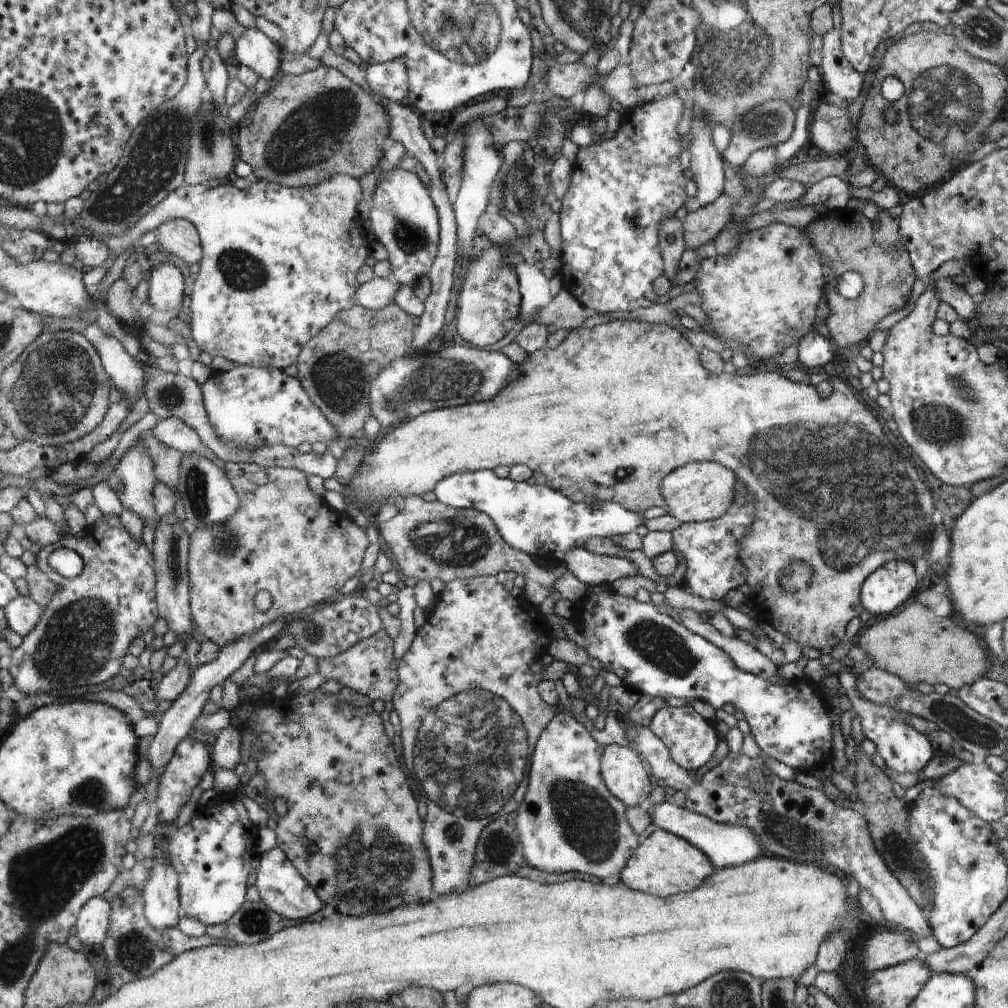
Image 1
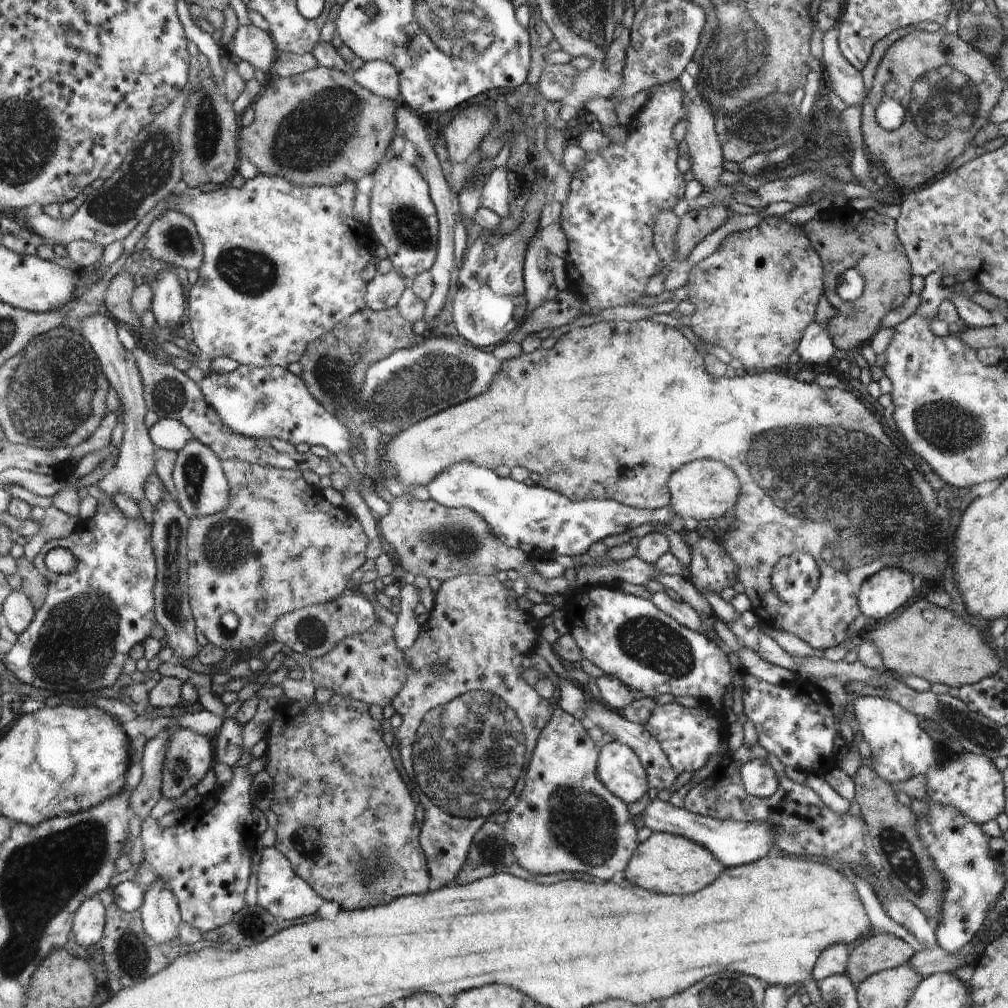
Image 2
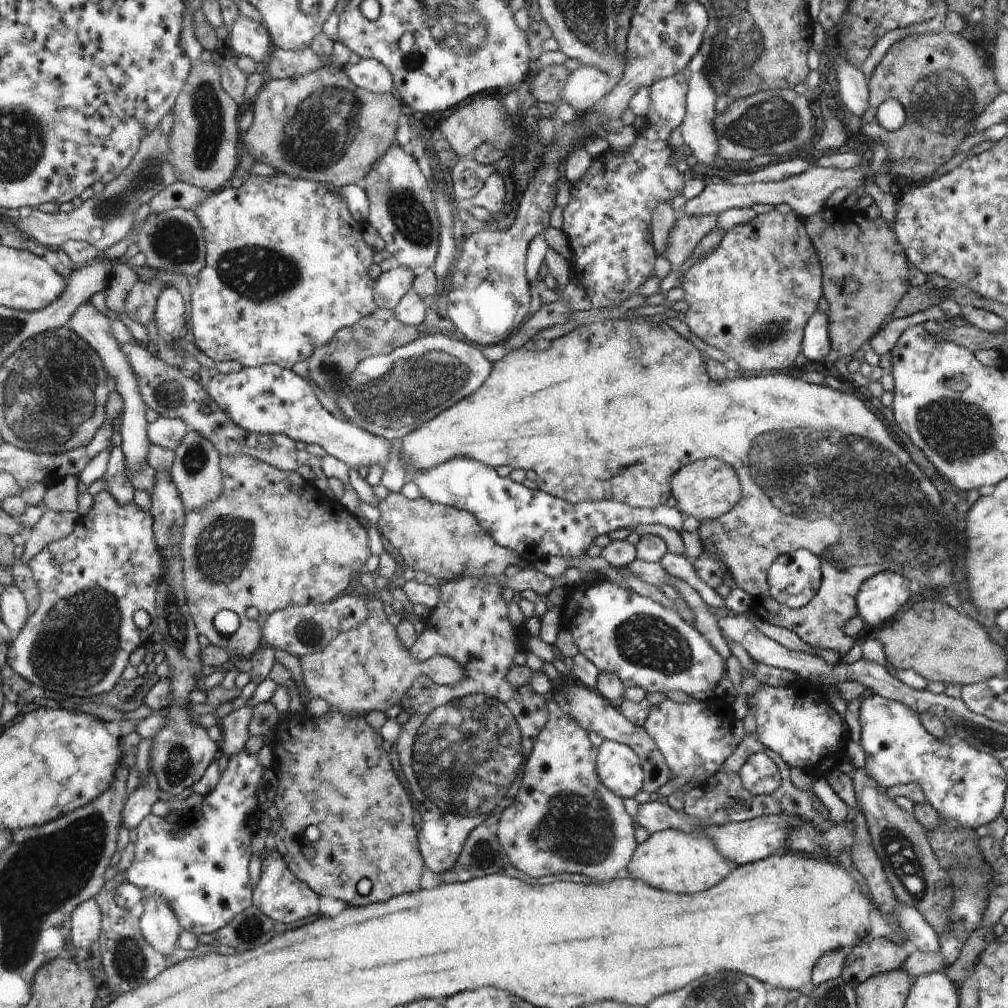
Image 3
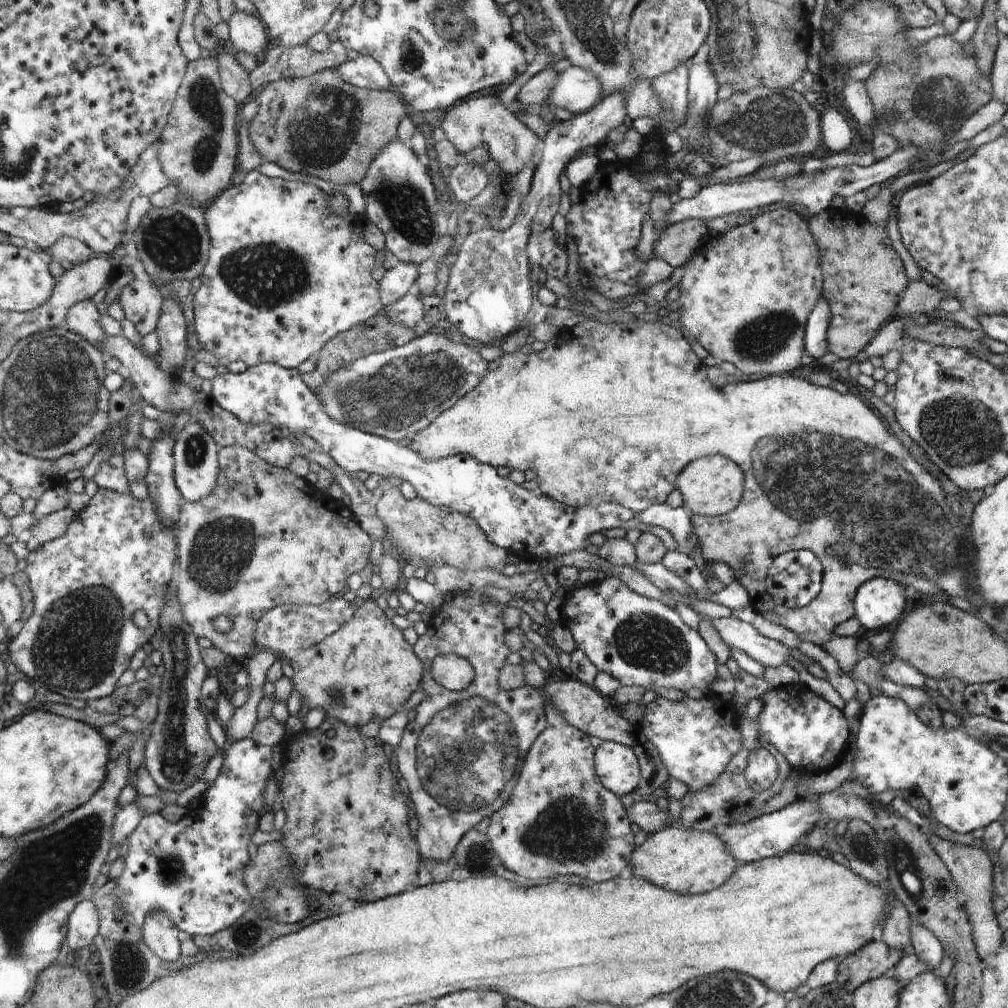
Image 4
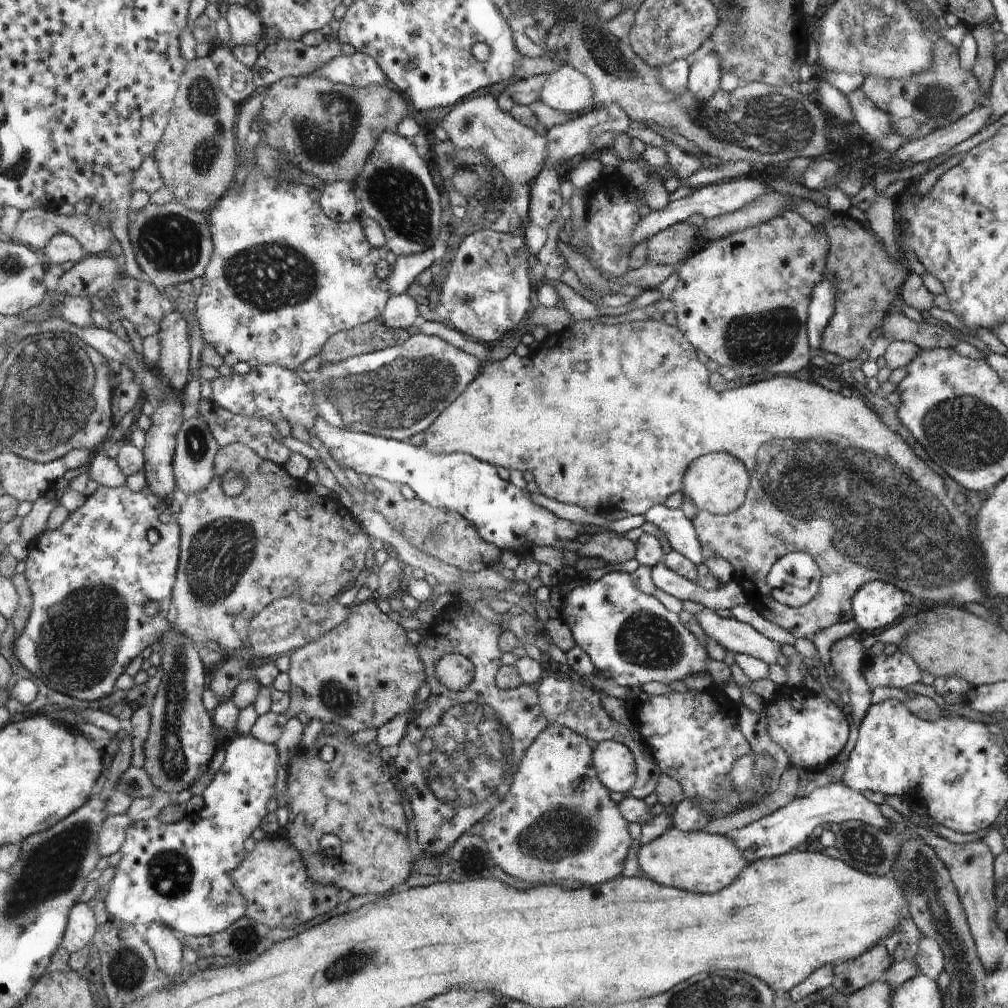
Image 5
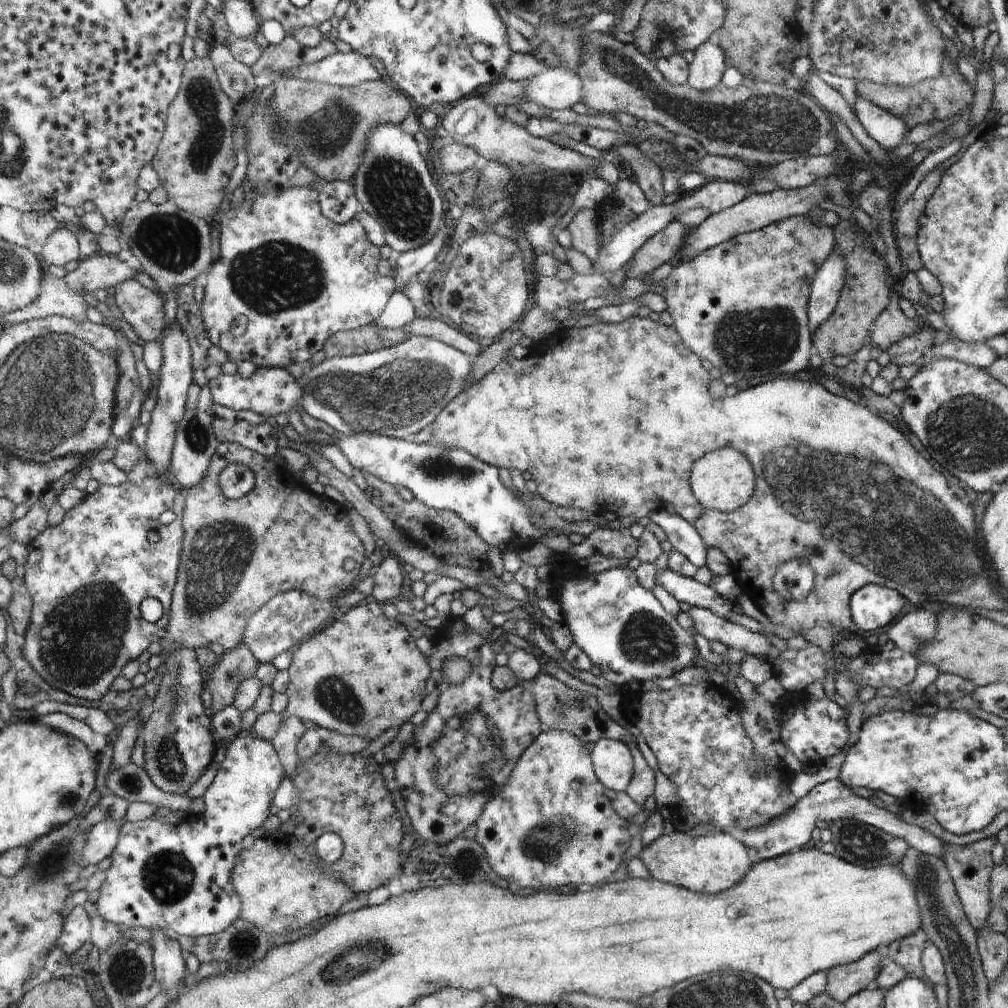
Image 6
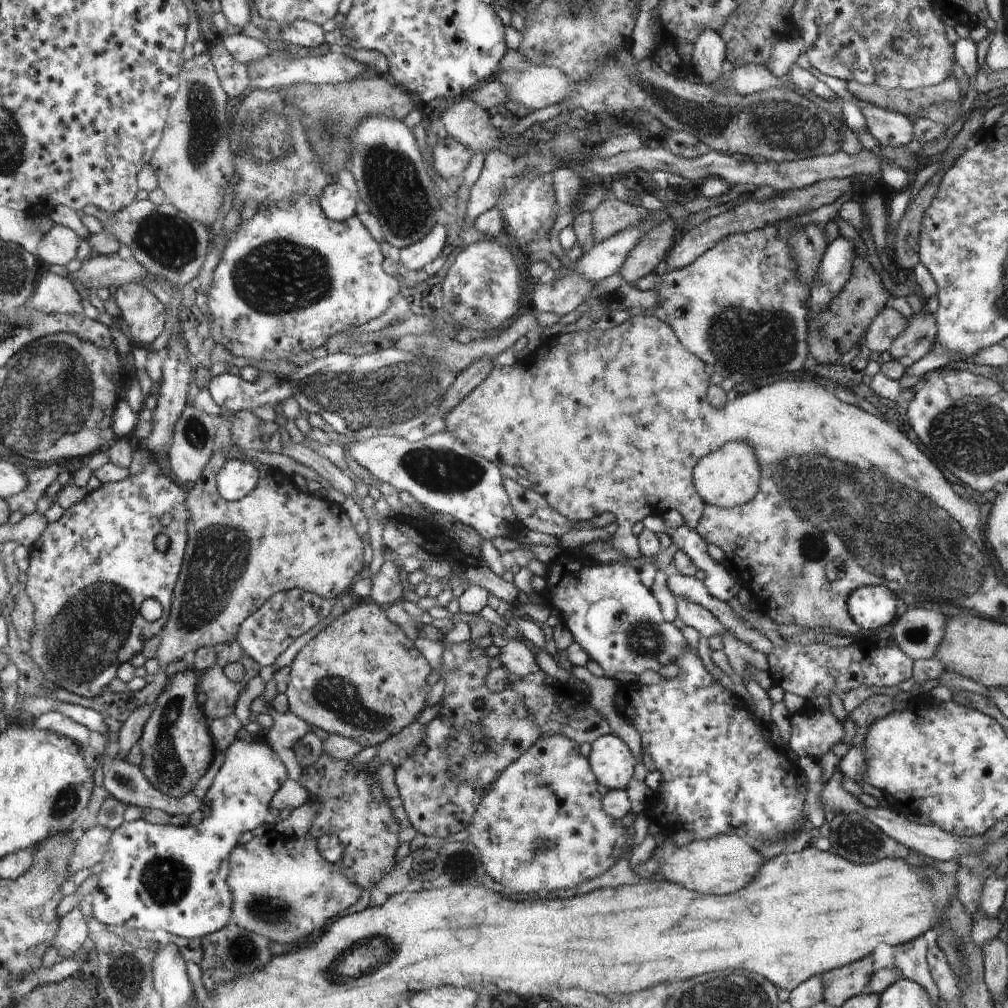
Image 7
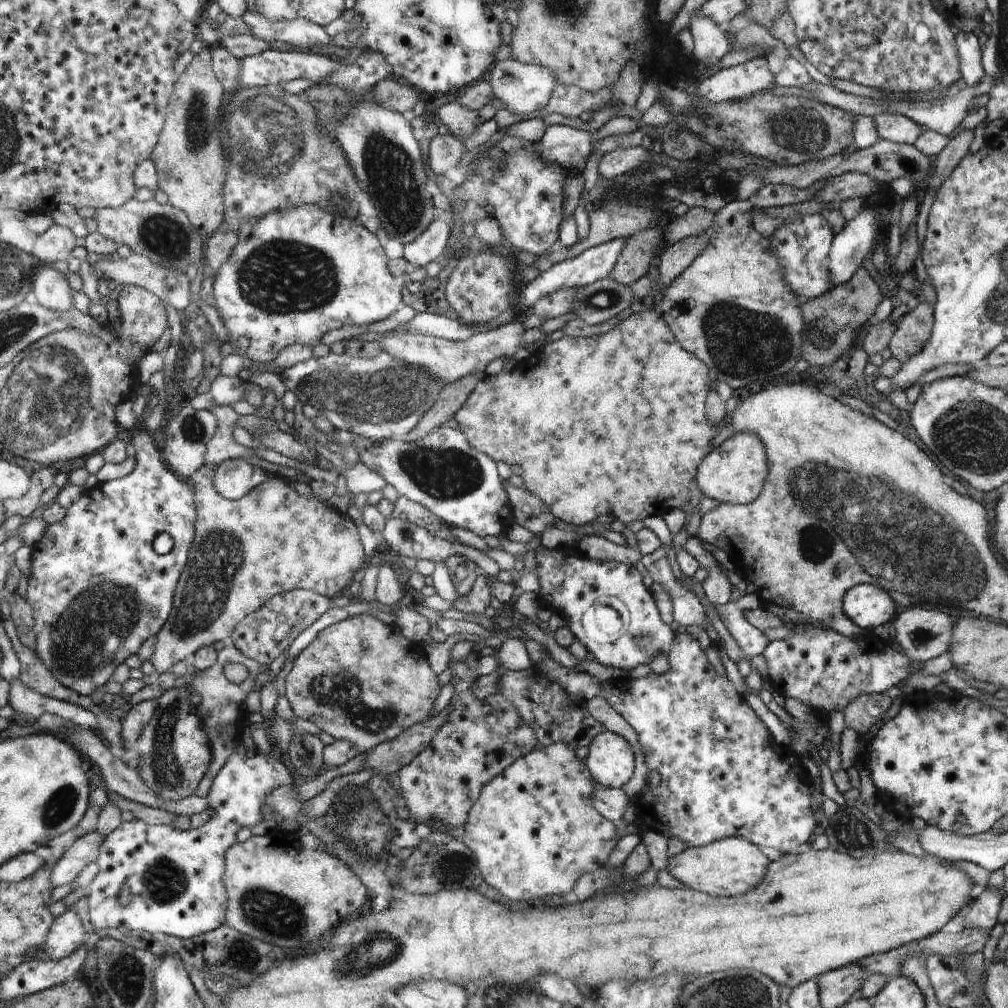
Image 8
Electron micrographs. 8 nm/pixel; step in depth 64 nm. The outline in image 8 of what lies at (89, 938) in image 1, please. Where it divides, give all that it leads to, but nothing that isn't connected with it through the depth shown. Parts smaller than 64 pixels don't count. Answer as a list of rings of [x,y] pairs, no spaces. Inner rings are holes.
[[[69,908],[63,915],[56,918],[45,951],[52,959],[59,962],[81,949],[86,942],[85,937],[88,936],[78,911]]]

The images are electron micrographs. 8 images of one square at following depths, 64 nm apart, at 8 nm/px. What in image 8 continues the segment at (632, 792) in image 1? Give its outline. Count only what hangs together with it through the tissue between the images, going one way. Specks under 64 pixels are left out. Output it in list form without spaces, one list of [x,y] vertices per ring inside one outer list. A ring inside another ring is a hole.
[[[612,731],[598,733],[588,745],[585,765],[604,787],[621,789],[634,772],[634,753],[624,738]]]

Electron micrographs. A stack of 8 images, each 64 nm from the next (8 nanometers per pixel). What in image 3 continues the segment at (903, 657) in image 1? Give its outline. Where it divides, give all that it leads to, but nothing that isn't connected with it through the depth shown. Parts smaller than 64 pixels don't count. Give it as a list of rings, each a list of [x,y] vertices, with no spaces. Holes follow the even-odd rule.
[[[920,600],[892,626],[882,627],[873,634],[881,642],[883,660],[893,670],[912,669],[928,681],[973,685],[992,677],[1004,676],[1006,658],[999,644],[990,642],[988,634],[978,622],[958,614],[954,608],[932,600]]]

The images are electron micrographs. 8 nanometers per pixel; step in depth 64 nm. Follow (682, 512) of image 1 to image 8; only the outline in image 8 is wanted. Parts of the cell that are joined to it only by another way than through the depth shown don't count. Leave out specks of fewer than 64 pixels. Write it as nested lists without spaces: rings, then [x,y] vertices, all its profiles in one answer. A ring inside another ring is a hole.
[[[745,431],[729,437],[704,457],[695,474],[695,482],[704,500],[745,505],[757,500],[768,472],[767,452],[762,439]]]

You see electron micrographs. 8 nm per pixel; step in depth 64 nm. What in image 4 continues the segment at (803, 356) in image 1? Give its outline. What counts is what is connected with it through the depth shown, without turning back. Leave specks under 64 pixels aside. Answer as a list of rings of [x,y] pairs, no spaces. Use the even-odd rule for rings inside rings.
[[[820,298],[807,321],[807,351],[814,359],[822,358],[829,352],[827,330],[830,328],[830,322],[830,304],[826,298]]]

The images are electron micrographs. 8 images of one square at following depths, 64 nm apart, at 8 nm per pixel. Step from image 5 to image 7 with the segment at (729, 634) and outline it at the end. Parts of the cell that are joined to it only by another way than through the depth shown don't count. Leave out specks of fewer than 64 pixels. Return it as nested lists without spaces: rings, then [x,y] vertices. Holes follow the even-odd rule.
[[[676,599],[677,616],[681,618],[682,624],[698,630],[701,637],[710,638],[714,634],[722,636],[724,632],[730,632],[709,610],[684,599]]]

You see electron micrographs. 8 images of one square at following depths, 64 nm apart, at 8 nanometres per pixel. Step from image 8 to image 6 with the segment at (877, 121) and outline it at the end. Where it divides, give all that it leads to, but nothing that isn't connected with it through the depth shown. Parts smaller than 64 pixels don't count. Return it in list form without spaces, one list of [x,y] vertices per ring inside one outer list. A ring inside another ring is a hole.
[[[858,94],[853,109],[868,136],[885,150],[902,144],[903,137],[908,134],[908,126],[900,117]]]

